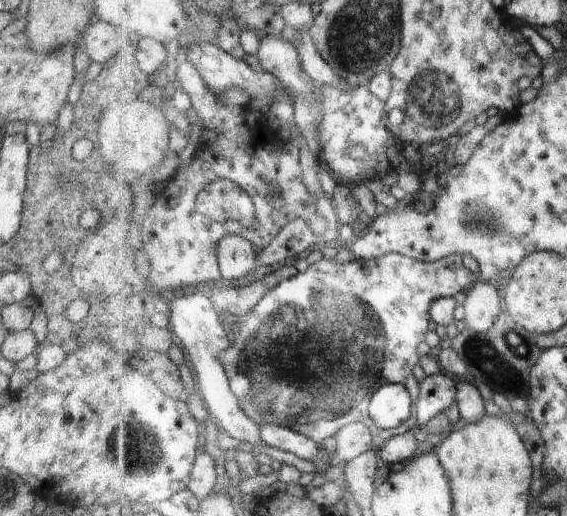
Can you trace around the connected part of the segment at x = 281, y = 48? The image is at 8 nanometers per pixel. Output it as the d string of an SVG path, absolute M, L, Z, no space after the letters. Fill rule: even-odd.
M261 36L262 44L260 52L261 64L265 71L275 74L285 85L291 90L291 94L295 96L297 124L301 128L301 132L310 146L310 150L317 156L320 154L318 144L318 131L316 128L322 123L324 118L324 93L315 91L313 88L313 80L302 70L302 61L296 42L285 40L285 38L277 36Z

